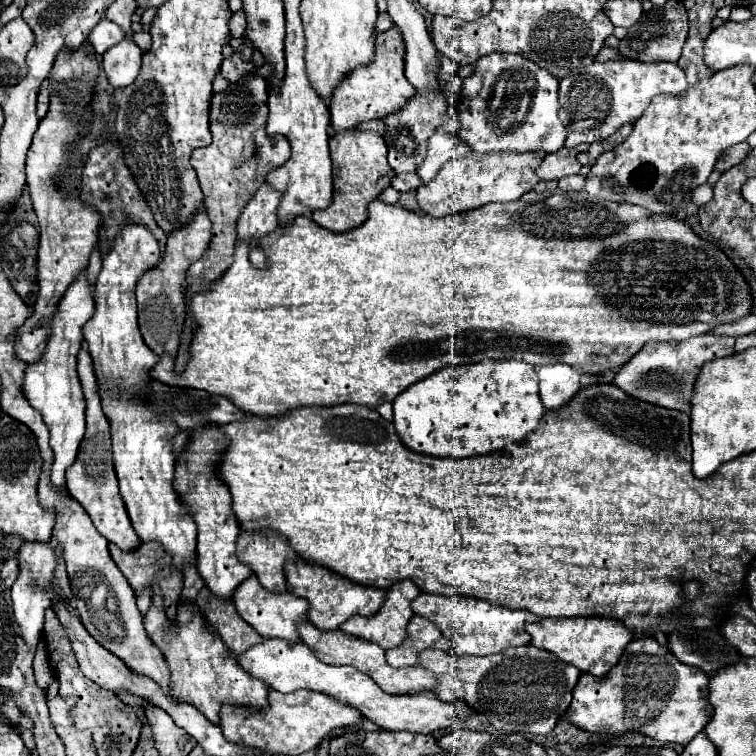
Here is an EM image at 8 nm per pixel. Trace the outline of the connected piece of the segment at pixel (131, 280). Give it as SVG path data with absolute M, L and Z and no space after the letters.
M128 225L120 231L110 253L102 261L94 293L96 309L92 319L84 325L84 339L88 341L96 379L102 375L102 383L110 383L110 391L106 391L106 399L102 399L102 411L110 423L114 467L132 525L144 543L162 543L174 557L174 567L182 569L196 553L196 531L194 519L190 519L190 513L182 507L182 499L178 499L178 493L172 487L176 461L172 441L180 429L174 419L158 415L158 411L140 397L142 387L150 383L150 371L158 363L158 355L150 351L140 335L134 287L150 267L158 267L158 257L160 247L150 229L144 225Z

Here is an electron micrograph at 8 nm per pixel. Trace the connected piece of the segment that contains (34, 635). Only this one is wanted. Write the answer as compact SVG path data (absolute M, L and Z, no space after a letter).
M24 543L20 547L18 559L22 559L20 575L16 583L12 585L12 601L14 601L14 615L22 629L24 641L36 649L42 625L44 625L44 613L50 607L50 595L46 595L46 583L54 583L54 571L56 571L56 553L50 543Z

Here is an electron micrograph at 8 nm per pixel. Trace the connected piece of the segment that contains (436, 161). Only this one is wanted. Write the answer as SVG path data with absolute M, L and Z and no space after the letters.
M436 133L428 141L428 155L426 155L424 163L418 167L418 175L422 177L424 183L428 183L438 175L438 171L442 169L442 165L448 159L462 157L468 153L470 153L470 147L466 143L462 143L462 139L458 139L458 135Z

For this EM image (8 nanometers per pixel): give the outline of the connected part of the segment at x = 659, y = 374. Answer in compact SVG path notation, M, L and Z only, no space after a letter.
M710 333L698 335L686 341L650 341L638 355L634 355L626 367L622 367L616 377L614 385L626 391L634 399L642 399L652 405L660 405L666 409L676 411L690 411L690 397L694 393L694 381L706 361L716 357L728 357L734 353L734 339L732 337L714 337Z

